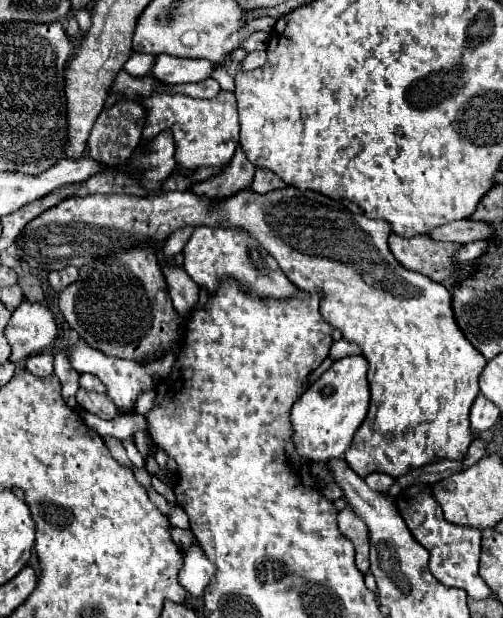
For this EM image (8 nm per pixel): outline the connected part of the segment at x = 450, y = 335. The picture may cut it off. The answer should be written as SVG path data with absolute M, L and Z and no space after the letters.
M286 187L258 195L252 191L238 191L236 195L212 203L192 191L174 191L148 197L134 195L76 195L60 201L56 207L32 219L16 237L18 257L32 269L58 271L62 267L86 265L96 257L120 253L144 243L162 243L184 225L224 225L242 227L254 235L260 245L278 261L284 275L302 291L324 293L322 317L344 333L344 339L358 343L368 359L370 383L370 409L356 431L352 445L346 451L350 469L366 477L370 473L386 473L402 477L412 469L436 463L442 459L462 461L474 435L470 429L468 413L478 397L478 377L486 359L466 341L460 327L454 323L450 307L450 291L418 273L404 269L388 249L390 225L386 221L354 215L338 201L316 191L300 191Z

